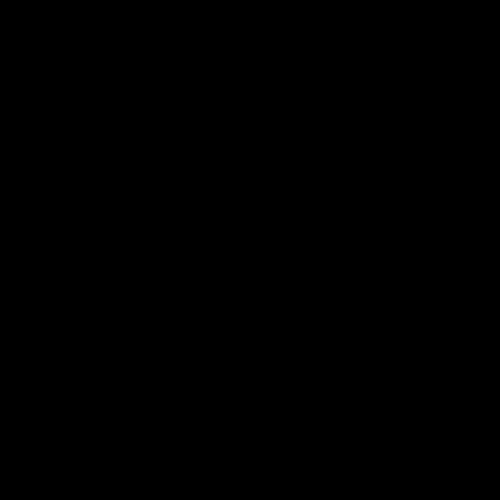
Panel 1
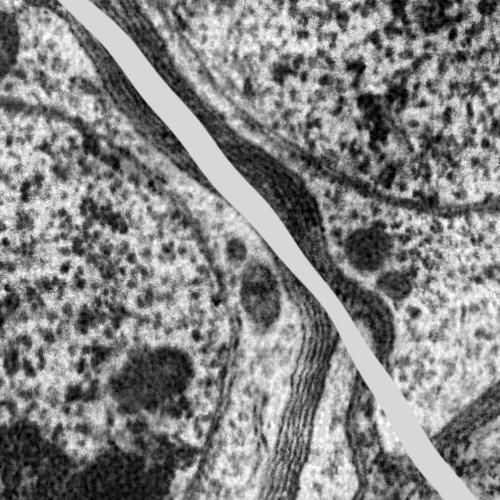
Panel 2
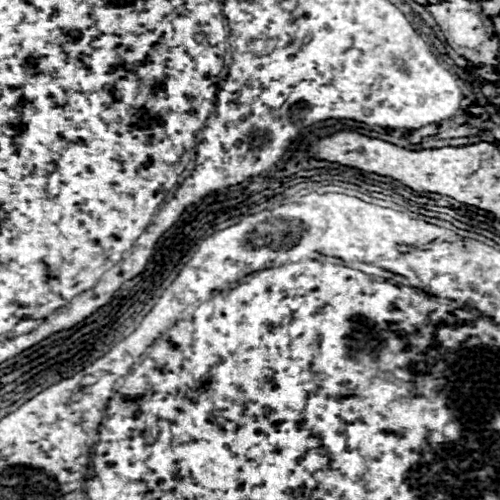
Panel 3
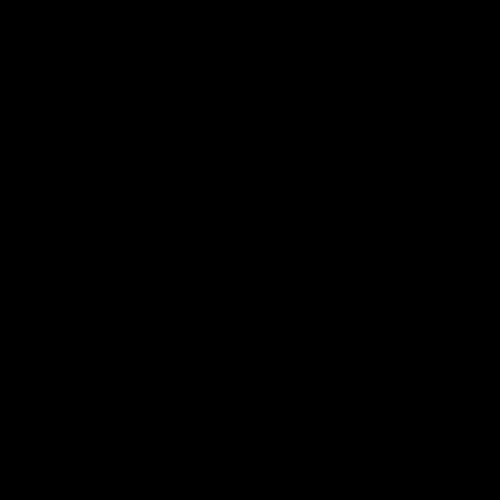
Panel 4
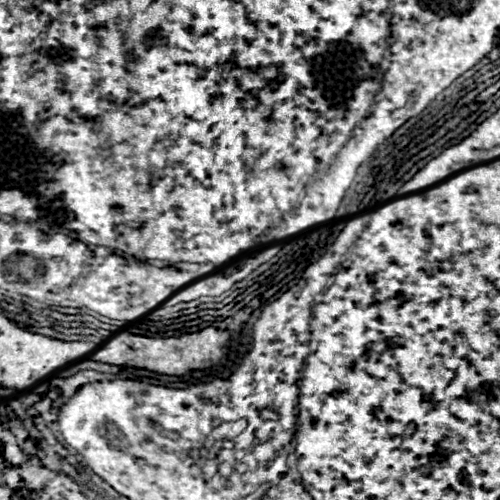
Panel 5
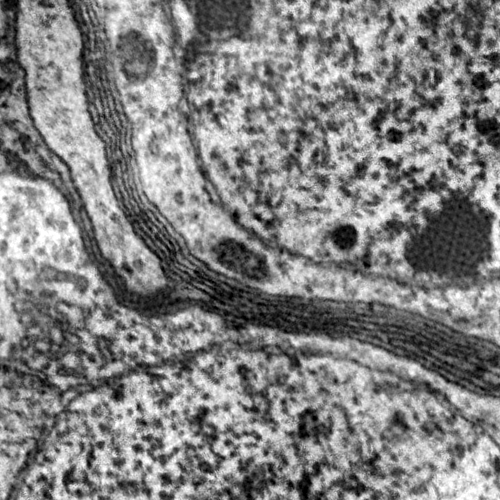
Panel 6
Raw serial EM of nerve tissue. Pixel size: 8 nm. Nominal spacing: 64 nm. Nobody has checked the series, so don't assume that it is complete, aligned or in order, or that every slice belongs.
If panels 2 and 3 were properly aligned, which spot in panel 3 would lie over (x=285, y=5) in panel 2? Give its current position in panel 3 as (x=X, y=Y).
(x=14, y=210)

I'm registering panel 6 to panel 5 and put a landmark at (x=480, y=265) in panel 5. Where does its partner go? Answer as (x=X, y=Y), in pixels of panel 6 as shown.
(x=334, y=471)

